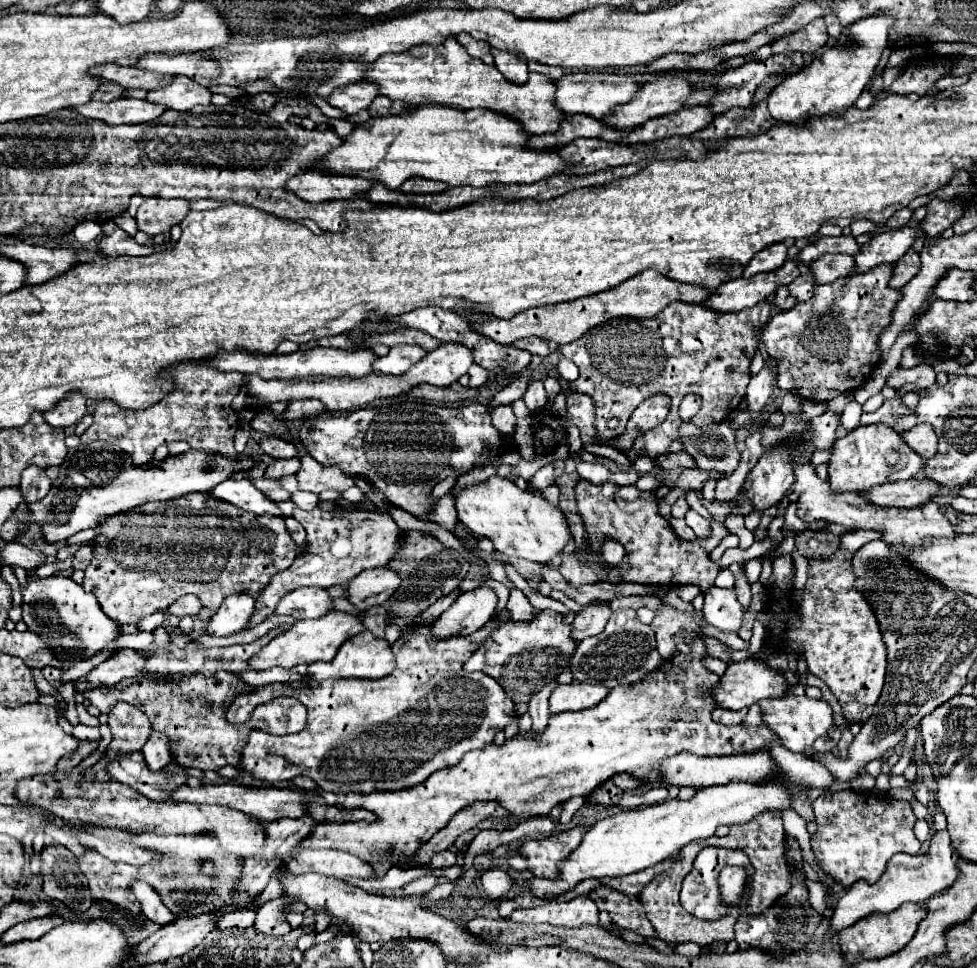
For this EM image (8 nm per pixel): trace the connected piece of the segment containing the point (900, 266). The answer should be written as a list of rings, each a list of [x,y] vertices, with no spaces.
[[[910,249],[910,253],[902,257],[902,261],[894,263],[894,277],[890,279],[890,289],[900,291],[918,271],[920,271],[920,255],[914,249]]]

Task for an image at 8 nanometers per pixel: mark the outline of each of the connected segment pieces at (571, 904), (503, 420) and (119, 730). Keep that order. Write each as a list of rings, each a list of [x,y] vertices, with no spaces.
[[[580,895],[576,899],[570,899],[570,901],[546,901],[534,909],[514,909],[512,915],[508,917],[508,921],[514,921],[514,923],[550,923],[550,925],[558,925],[558,927],[580,927],[584,923],[592,923],[592,925],[598,925],[604,928],[599,920],[599,909],[595,903],[590,903],[590,897],[586,895]]]
[[[498,405],[498,407],[494,407],[492,421],[494,421],[494,427],[500,429],[500,433],[512,433],[512,429],[516,425],[516,417],[512,413],[512,407],[510,405]]]
[[[116,703],[110,713],[108,713],[108,727],[112,731],[112,741],[106,747],[106,753],[100,757],[100,761],[92,767],[86,769],[88,781],[108,781],[110,783],[110,775],[108,775],[108,763],[114,761],[116,757],[122,755],[130,755],[134,751],[140,751],[142,745],[146,743],[146,737],[150,735],[150,721],[148,717],[134,705],[130,703]]]

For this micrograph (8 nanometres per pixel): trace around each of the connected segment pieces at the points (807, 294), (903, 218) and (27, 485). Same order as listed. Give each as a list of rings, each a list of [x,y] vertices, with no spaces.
[[[804,273],[800,277],[796,277],[792,283],[790,283],[790,293],[798,299],[798,301],[808,301],[812,295],[814,295],[814,275],[812,273]]]
[[[904,207],[897,212],[887,221],[886,227],[890,229],[899,229],[907,225],[912,217],[912,211],[908,207]]]
[[[30,467],[22,471],[22,495],[26,503],[34,503],[40,501],[48,495],[52,481],[46,477],[44,469],[38,467]]]

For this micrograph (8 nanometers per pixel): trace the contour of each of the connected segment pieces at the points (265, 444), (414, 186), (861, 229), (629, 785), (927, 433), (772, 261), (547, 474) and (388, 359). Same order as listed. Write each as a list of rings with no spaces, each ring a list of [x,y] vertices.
[[[268,437],[262,441],[262,449],[266,455],[272,455],[274,459],[290,459],[298,455],[298,447],[292,441],[278,439],[278,437]]]
[[[412,177],[406,183],[402,183],[400,189],[406,193],[440,193],[440,191],[446,191],[448,185],[442,181],[430,181],[424,177]]]
[[[858,220],[858,221],[854,221],[851,225],[850,225],[851,231],[852,231],[852,235],[856,238],[859,235],[868,233],[868,232],[875,232],[877,230],[877,227],[875,226],[875,224],[869,220]]]
[[[616,775],[612,781],[614,781],[614,785],[616,785],[616,787],[620,787],[622,791],[632,791],[632,789],[642,787],[642,783],[634,781],[630,775]]]
[[[926,423],[916,425],[916,427],[908,429],[908,431],[904,431],[902,437],[904,437],[906,445],[908,445],[912,451],[916,451],[924,461],[930,459],[930,457],[936,453],[938,437],[936,437],[932,425],[926,425]]]
[[[784,243],[768,245],[768,249],[758,251],[750,259],[750,265],[746,265],[746,269],[744,269],[744,277],[752,277],[756,273],[778,269],[782,265],[782,261],[786,261],[786,245]]]
[[[544,465],[532,479],[530,479],[530,487],[536,493],[542,493],[548,485],[554,483],[554,467],[552,465]]]
[[[394,345],[390,347],[390,353],[384,357],[378,357],[378,363],[374,363],[374,371],[386,373],[386,375],[402,375],[410,369],[410,365],[418,363],[426,351],[418,345]]]

